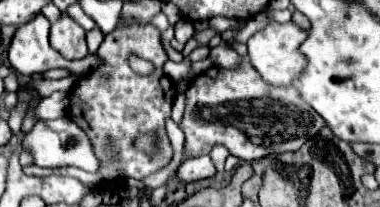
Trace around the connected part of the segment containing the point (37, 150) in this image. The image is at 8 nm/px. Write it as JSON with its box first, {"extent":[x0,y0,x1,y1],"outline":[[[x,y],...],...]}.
{"extent":[24,118,100,172],"outline":[[[64,118],[56,120],[40,120],[34,124],[34,128],[24,136],[24,148],[30,148],[34,156],[34,164],[48,166],[48,168],[60,168],[60,166],[76,166],[86,172],[98,172],[100,160],[94,156],[92,142],[88,140],[88,134],[78,126]]]}

